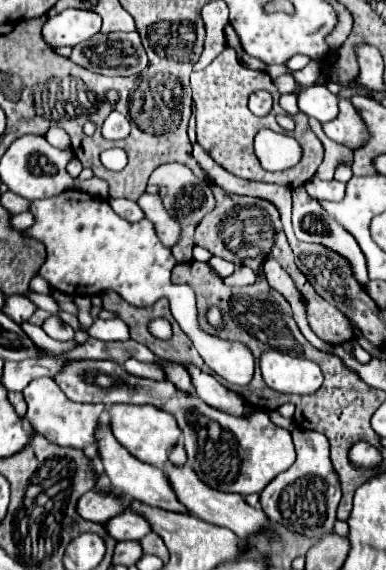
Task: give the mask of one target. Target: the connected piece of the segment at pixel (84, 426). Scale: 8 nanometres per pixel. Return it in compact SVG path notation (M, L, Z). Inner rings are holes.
M37 378L33 380L25 390L23 396L27 400L27 414L25 420L29 426L45 436L49 442L59 446L71 446L77 450L89 450L95 448L95 432L99 426L99 416L105 410L103 404L77 404L69 402L69 398L61 392L57 382L53 378Z

